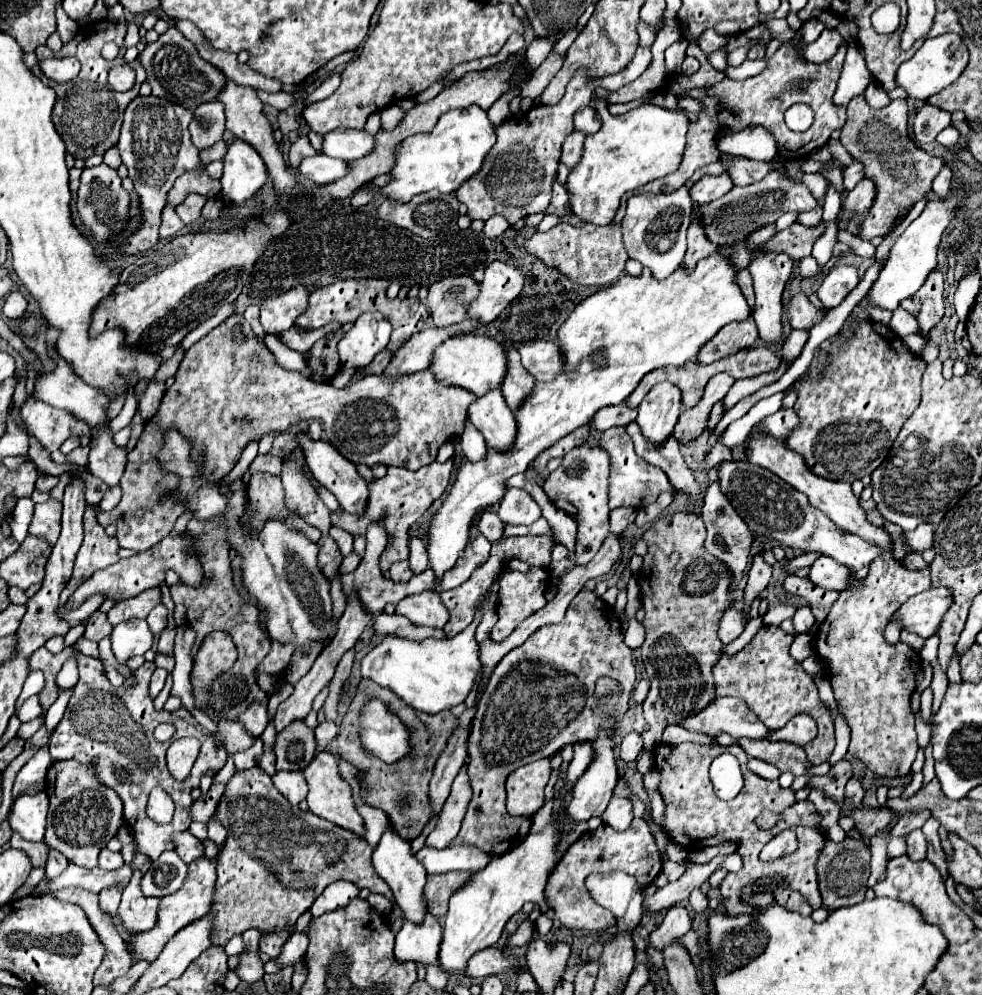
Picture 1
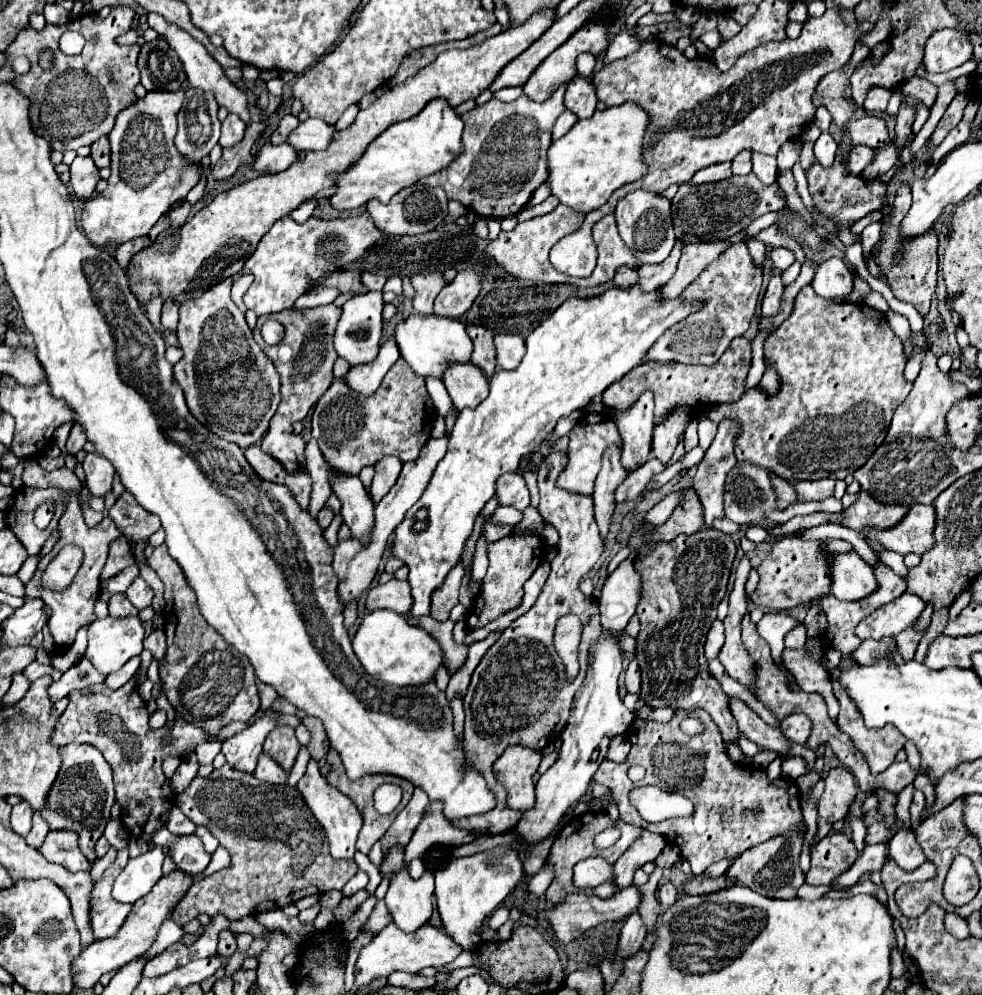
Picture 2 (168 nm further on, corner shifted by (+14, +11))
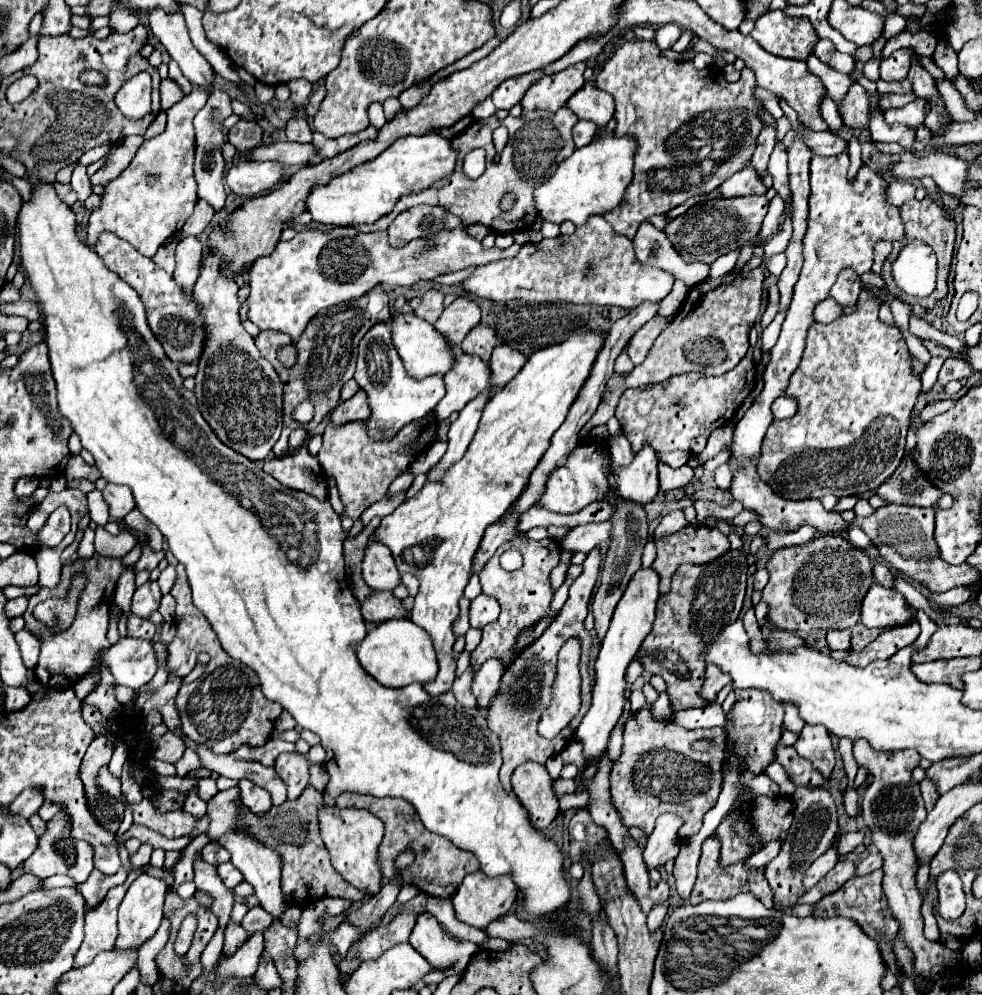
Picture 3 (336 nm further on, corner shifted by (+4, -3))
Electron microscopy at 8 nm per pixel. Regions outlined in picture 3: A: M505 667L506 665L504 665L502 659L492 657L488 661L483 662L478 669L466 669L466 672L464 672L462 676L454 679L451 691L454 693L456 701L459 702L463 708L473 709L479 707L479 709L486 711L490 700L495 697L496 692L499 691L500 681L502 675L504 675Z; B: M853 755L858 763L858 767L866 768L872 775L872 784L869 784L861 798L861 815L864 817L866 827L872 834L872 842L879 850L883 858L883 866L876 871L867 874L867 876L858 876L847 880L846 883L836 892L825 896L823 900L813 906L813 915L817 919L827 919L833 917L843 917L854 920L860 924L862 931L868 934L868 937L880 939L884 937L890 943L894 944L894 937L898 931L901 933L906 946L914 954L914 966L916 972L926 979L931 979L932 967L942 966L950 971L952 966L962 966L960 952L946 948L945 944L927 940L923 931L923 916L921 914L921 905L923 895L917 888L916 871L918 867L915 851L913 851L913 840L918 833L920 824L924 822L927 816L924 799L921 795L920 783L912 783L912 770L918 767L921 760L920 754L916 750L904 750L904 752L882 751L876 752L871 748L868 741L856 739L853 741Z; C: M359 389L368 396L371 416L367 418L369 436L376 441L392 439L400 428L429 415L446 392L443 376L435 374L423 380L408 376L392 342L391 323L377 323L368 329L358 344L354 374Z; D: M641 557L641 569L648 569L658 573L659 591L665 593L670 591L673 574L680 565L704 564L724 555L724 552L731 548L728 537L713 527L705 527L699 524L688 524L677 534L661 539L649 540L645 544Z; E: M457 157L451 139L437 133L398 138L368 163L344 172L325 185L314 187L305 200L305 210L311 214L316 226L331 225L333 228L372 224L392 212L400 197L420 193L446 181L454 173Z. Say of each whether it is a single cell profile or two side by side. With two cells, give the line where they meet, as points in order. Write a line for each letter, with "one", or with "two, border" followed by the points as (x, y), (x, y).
A: two, border (473, 669), (469, 689), (478, 706)
B: two, border (882, 867), (882, 888), (886, 904), (896, 920), (899, 930)
C: one
D: two, border (653, 540), (656, 554), (651, 563), (652, 566)
E: one

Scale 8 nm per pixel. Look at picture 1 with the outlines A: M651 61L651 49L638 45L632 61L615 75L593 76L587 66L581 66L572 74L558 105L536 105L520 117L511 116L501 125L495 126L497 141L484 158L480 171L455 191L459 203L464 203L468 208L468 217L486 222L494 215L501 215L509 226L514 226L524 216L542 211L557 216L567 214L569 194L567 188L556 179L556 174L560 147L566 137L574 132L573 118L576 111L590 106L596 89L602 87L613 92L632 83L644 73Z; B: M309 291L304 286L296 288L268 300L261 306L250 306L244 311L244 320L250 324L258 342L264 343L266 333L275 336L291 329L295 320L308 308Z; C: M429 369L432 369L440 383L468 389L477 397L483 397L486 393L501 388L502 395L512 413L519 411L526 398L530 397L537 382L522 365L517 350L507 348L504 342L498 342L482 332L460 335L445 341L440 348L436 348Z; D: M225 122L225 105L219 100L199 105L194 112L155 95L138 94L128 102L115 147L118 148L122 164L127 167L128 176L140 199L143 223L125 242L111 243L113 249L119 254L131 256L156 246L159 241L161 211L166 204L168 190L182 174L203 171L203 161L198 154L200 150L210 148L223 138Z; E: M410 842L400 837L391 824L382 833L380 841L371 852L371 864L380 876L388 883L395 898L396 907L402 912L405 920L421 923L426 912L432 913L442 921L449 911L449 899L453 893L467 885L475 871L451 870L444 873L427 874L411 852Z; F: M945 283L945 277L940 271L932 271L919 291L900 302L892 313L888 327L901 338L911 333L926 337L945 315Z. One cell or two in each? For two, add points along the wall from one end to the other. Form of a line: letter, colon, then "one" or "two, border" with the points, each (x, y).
A: two, border (555, 178), (551, 183), (550, 202), (545, 208), (546, 211)
B: two, border (259, 306), (258, 320), (266, 332)
C: two, border (507, 348), (508, 366), (506, 375), (500, 385), (501, 387)
D: two, border (193, 112), (188, 130), (191, 142), (199, 150)
E: two, border (427, 874), (422, 888), (427, 911)
F: two, border (899, 307), (904, 308), (915, 319), (921, 333)

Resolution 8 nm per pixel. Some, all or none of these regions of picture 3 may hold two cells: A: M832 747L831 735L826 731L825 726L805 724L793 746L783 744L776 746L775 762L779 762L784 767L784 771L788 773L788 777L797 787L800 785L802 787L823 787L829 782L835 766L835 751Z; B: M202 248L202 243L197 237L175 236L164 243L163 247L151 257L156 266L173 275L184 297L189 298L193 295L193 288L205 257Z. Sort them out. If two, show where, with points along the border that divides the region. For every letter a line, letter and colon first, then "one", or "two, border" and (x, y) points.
A: two, border (793, 746), (793, 749), (807, 759), (827, 782)
B: two, border (180, 237), (175, 247), (173, 274)

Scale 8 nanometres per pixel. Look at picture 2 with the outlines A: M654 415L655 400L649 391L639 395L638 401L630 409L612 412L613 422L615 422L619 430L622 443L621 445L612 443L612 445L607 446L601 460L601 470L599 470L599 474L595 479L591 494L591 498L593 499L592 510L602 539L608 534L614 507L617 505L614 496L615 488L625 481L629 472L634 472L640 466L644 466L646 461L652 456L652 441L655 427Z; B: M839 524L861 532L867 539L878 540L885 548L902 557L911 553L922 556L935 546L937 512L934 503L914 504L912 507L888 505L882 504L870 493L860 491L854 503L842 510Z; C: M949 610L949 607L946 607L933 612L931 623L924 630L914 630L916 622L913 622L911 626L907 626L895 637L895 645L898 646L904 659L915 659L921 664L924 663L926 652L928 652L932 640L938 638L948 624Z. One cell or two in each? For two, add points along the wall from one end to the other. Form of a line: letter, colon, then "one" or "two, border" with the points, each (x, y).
A: two, border (621, 445), (620, 462), (621, 466), (628, 473)
B: two, border (910, 507), (905, 516), (896, 525), (883, 530), (871, 528), (860, 531)
C: two, border (927, 627), (915, 648), (914, 658)

